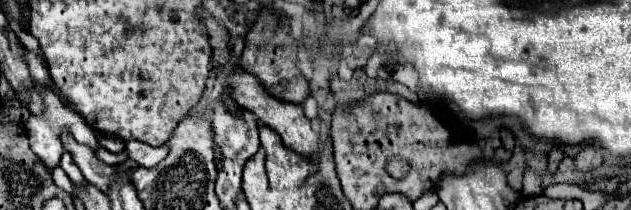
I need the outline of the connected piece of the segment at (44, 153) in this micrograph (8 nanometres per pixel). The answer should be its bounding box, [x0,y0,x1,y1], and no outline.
[25,86,99,168]

